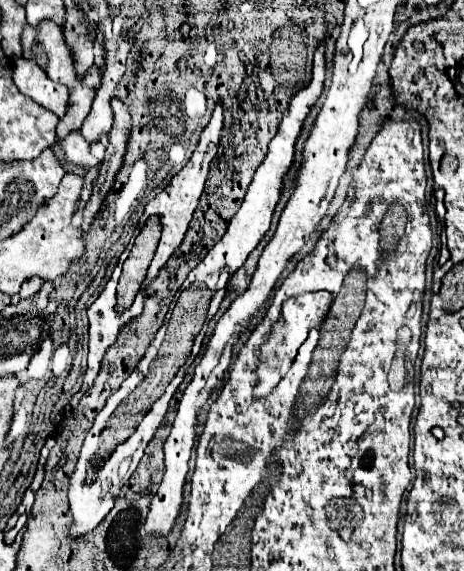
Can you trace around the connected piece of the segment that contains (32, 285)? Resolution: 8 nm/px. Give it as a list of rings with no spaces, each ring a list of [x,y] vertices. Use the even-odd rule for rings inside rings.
[[[31,277],[31,279],[27,279],[27,281],[23,283],[21,291],[19,291],[19,297],[21,297],[21,299],[27,299],[27,297],[35,295],[35,293],[41,289],[41,285],[43,285],[43,279],[41,279],[41,277]]]

